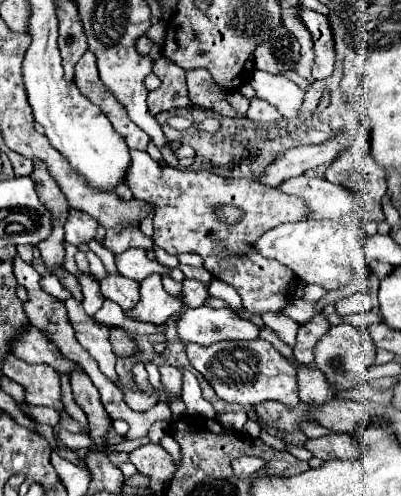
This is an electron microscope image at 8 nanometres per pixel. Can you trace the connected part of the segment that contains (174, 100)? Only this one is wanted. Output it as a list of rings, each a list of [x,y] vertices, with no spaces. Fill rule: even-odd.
[[[157,59],[153,65],[153,73],[161,79],[159,89],[149,91],[149,113],[159,115],[165,109],[175,109],[175,107],[189,107],[189,95],[187,95],[187,83],[185,83],[185,71],[169,63],[167,59]]]

